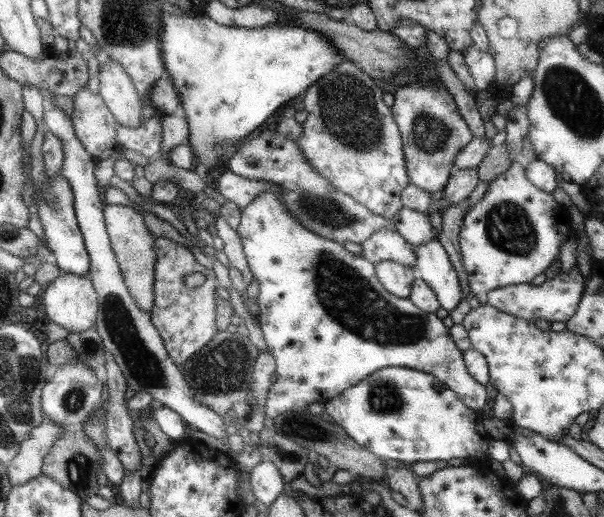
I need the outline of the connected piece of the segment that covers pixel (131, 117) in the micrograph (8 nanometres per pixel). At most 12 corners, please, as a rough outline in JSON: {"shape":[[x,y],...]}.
{"shape":[[104,57],[99,94],[125,128],[142,125],[144,105],[121,63]]}

